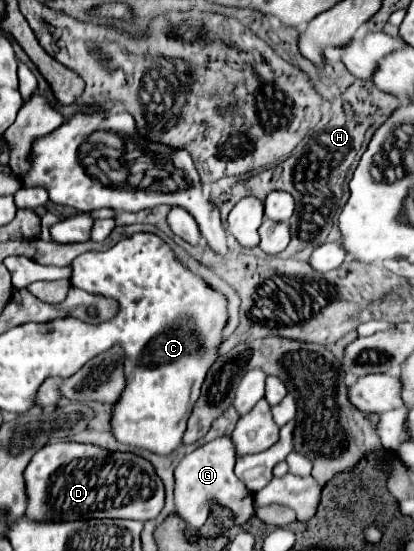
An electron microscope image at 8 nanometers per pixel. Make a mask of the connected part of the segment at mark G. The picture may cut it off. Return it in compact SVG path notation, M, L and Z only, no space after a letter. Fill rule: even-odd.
M219 437L213 439L201 447L197 447L193 453L185 455L177 469L175 469L175 515L181 517L189 527L199 529L211 509L211 501L229 507L233 513L237 513L237 525L243 525L253 515L253 493L245 489L245 485L235 477L235 449L231 443L231 437Z

